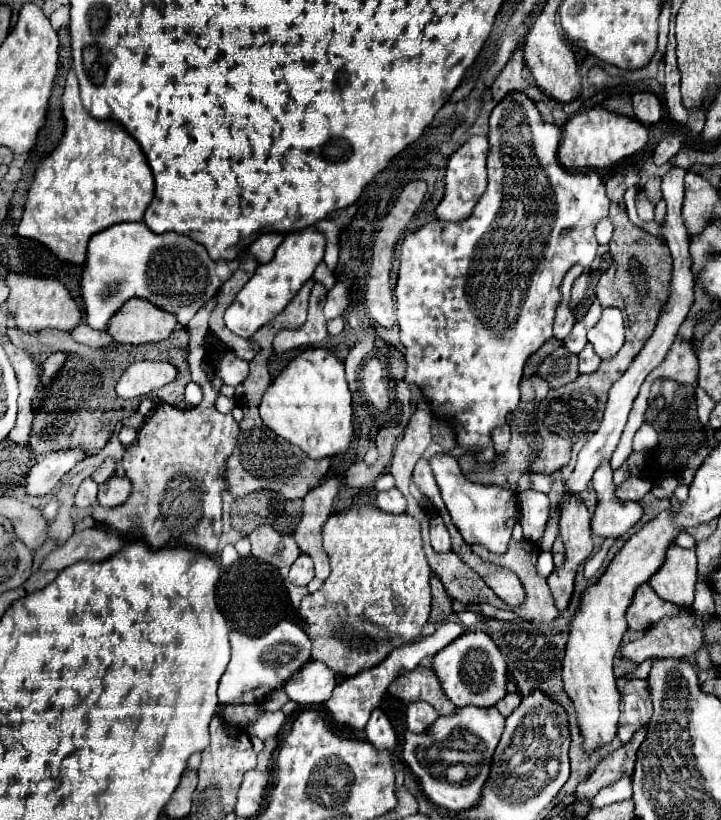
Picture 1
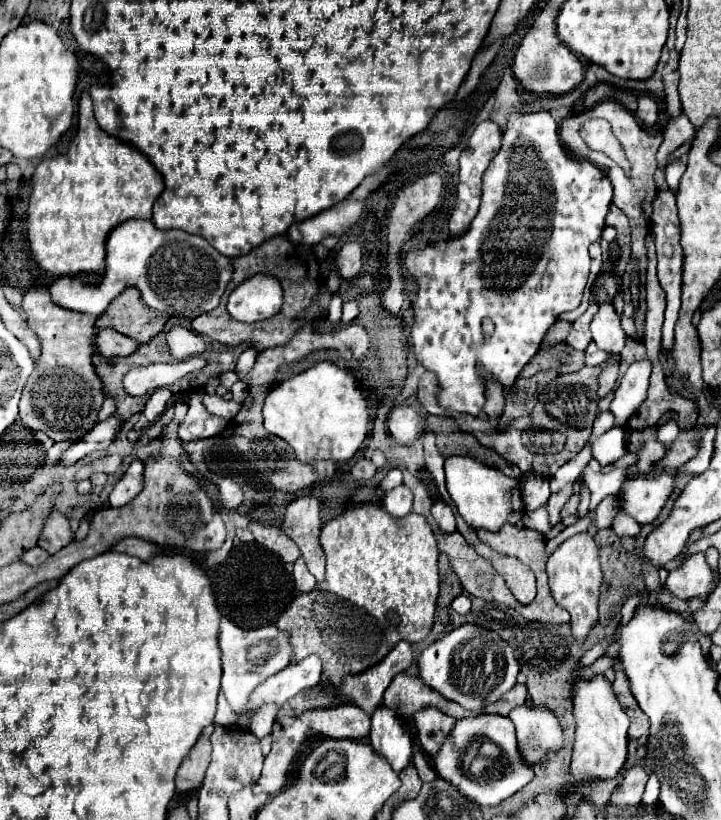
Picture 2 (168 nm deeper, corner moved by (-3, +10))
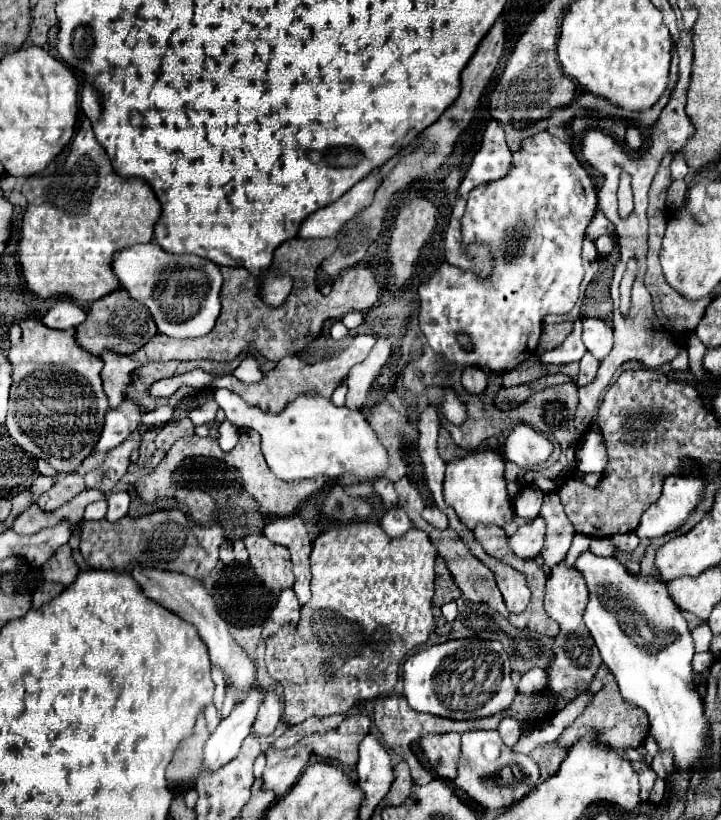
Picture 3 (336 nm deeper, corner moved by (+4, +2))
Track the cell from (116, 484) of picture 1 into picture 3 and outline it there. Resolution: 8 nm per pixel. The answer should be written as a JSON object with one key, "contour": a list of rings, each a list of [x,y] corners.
{"contour":[[[118,491],[114,495],[108,497],[108,513],[106,519],[108,521],[118,521],[128,513],[130,507],[130,495],[126,491]]]}

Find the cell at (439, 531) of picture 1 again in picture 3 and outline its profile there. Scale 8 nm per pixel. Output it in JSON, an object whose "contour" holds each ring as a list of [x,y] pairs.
{"contour":[[[436,505],[426,507],[424,513],[422,513],[422,517],[424,517],[430,525],[434,525],[434,527],[438,527],[438,529],[446,529],[446,527],[448,527],[448,519],[446,519],[444,511],[440,511]]]}

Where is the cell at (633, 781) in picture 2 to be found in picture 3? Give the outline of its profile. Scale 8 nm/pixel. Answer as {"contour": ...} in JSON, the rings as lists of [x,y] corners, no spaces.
{"contour":[[[632,761],[632,767],[638,769],[638,775],[640,775],[640,797],[642,801],[648,801],[648,795],[650,795],[650,789],[654,787],[654,781],[656,781],[656,773],[652,771],[652,767],[646,763],[646,761]]]}

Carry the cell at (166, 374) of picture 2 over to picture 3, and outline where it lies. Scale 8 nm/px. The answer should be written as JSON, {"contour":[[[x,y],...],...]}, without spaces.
{"contour":[[[358,335],[352,339],[350,347],[346,347],[344,351],[340,351],[336,357],[332,359],[324,359],[320,363],[304,363],[300,361],[296,355],[292,357],[284,357],[282,361],[278,361],[276,369],[266,373],[266,377],[260,381],[260,383],[242,383],[238,381],[234,375],[218,375],[212,376],[203,371],[190,371],[190,373],[184,373],[184,375],[176,375],[176,377],[170,377],[170,379],[162,379],[162,381],[156,381],[152,387],[150,387],[150,395],[152,397],[170,397],[174,395],[182,385],[188,385],[196,391],[202,391],[202,389],[230,389],[232,393],[240,395],[248,405],[252,407],[258,407],[262,411],[268,411],[268,413],[280,413],[288,403],[292,403],[292,399],[296,399],[298,395],[302,393],[308,393],[308,395],[324,395],[324,397],[330,397],[332,391],[338,387],[338,383],[342,379],[346,379],[346,375],[350,373],[350,369],[358,363],[362,363],[368,353],[372,351],[376,339],[372,335]]]}

